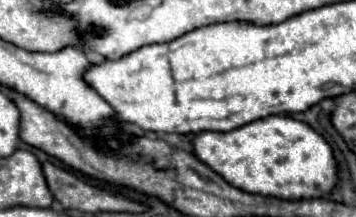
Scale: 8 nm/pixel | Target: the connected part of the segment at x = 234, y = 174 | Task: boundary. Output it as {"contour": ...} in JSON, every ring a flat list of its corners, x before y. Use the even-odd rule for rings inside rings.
{"contour":[[267,116,229,132,201,132,195,136,193,148,201,162,251,194,311,200,327,196,339,186,337,160,331,146,309,124,289,116]]}

